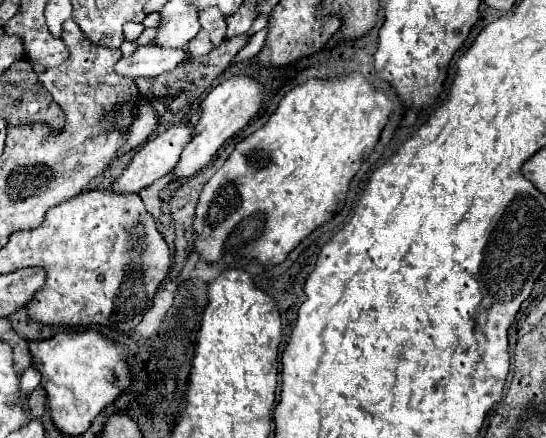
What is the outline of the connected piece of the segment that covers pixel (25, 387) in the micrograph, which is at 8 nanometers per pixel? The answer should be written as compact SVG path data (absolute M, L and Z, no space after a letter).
M30 366L30 368L26 368L22 374L20 374L20 388L22 388L22 392L24 392L24 396L28 396L38 384L40 384L40 372L34 368L34 366Z

